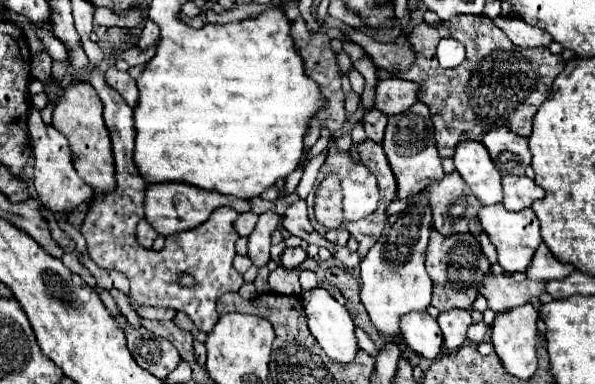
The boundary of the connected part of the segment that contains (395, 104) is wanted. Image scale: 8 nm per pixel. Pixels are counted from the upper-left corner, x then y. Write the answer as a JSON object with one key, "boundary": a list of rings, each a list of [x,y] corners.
{"boundary":[[[398,77],[378,81],[374,107],[386,115],[404,113],[410,105],[416,103],[416,85]]]}

